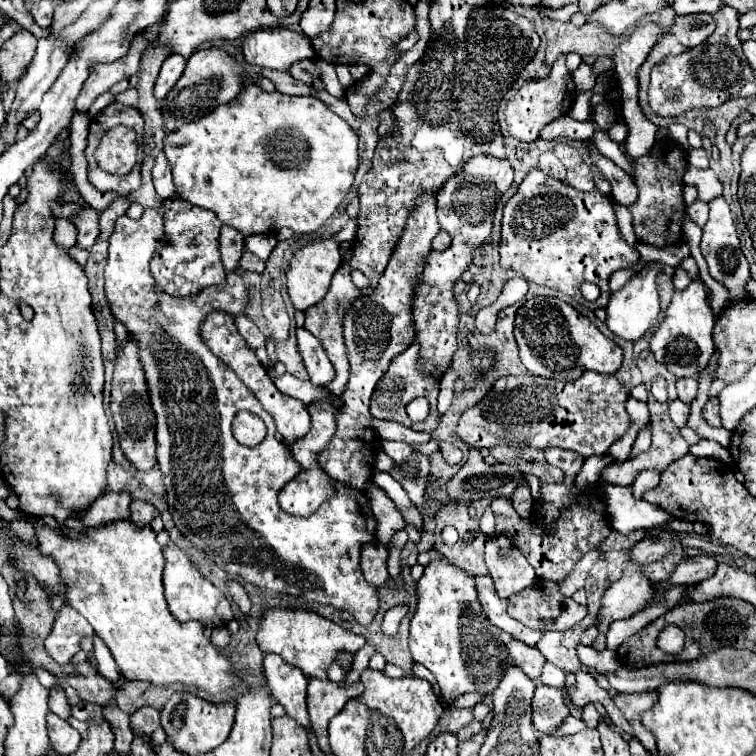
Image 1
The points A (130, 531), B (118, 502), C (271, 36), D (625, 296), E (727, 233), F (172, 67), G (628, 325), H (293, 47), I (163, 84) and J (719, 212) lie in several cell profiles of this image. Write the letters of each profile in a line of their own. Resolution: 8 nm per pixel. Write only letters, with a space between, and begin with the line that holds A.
A
B
C H
D G
E J
F I

